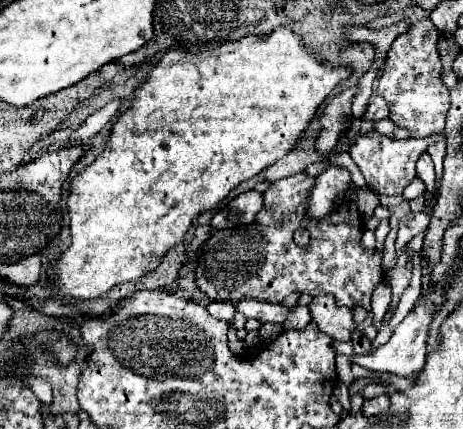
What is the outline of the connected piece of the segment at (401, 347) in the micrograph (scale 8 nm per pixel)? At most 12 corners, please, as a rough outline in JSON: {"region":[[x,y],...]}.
{"region":[[430,287],[372,355],[350,355],[370,371],[406,377],[426,363],[426,329],[442,305]]}

